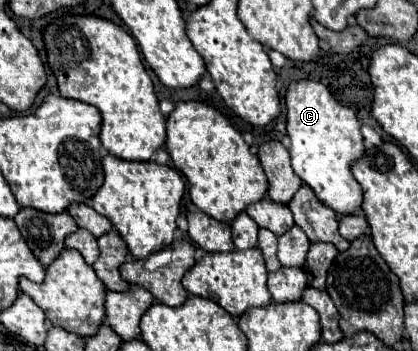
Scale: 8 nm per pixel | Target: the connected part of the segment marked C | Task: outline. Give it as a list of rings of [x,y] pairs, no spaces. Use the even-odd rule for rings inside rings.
[[[295,81],[287,89],[287,135],[291,139],[291,163],[295,173],[335,213],[351,215],[361,211],[361,185],[351,175],[351,165],[363,157],[365,145],[357,115],[337,103],[329,89],[317,81]]]

